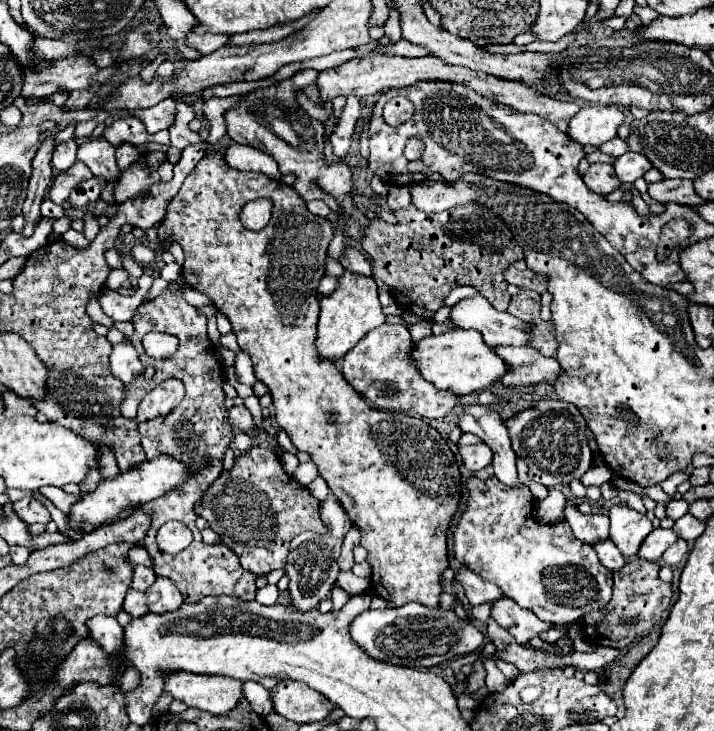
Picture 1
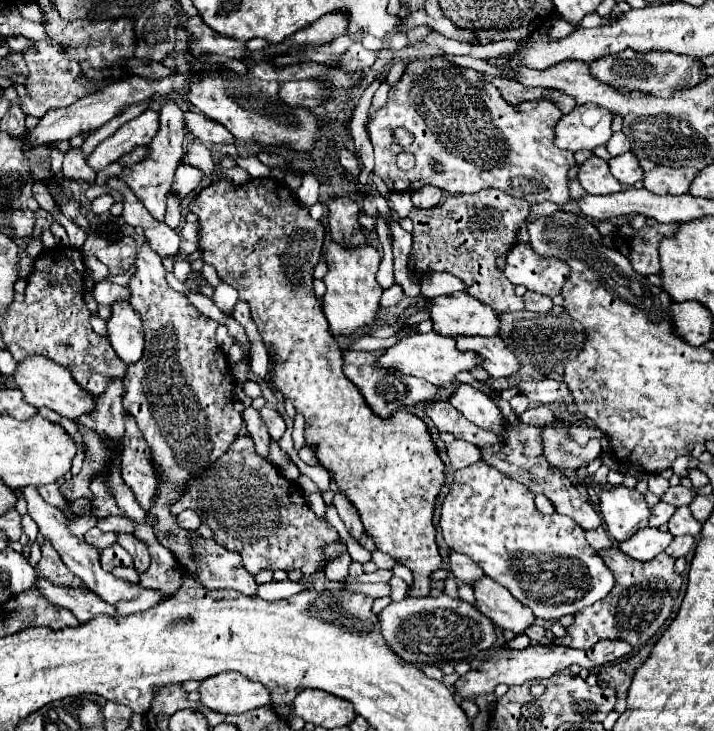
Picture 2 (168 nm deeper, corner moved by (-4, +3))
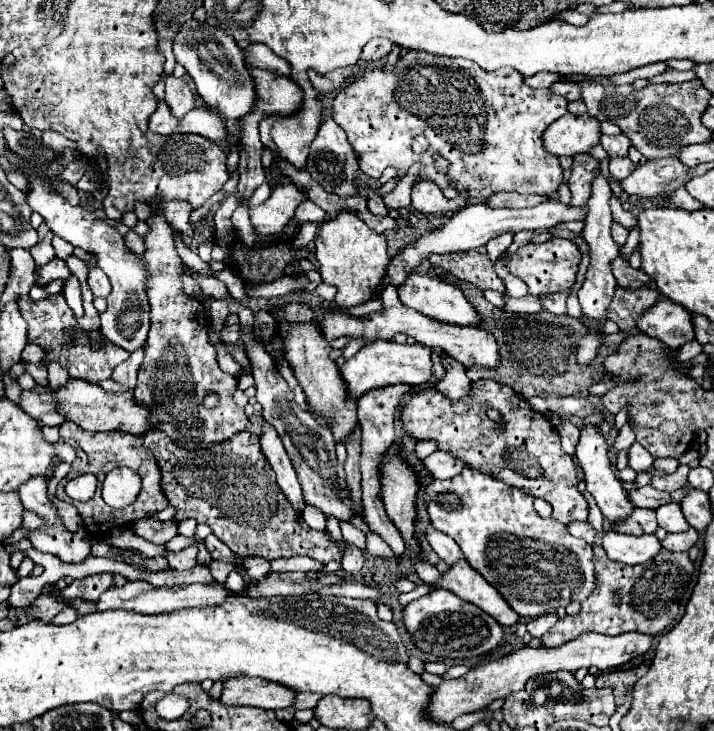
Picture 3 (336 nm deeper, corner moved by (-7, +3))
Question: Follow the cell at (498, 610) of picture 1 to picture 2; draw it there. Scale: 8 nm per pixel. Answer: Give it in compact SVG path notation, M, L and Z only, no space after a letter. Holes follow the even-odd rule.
M485 576L473 588L479 610L487 618L491 618L493 624L497 624L499 628L511 630L515 634L525 634L525 630L535 624L535 616L531 608L525 608L525 604L515 600L507 592L507 588L493 582L491 578Z

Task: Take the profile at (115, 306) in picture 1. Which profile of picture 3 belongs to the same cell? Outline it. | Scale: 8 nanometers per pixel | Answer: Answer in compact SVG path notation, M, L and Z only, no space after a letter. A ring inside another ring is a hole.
M92 268L88 272L88 286L94 296L106 298L110 292L110 280L108 280L108 276L104 276L104 272L100 268Z

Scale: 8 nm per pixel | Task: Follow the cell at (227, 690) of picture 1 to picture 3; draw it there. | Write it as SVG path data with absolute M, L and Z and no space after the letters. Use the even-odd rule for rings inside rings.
M230 678L224 682L222 704L228 706L256 706L264 710L292 708L296 692L282 684L272 684L260 678Z

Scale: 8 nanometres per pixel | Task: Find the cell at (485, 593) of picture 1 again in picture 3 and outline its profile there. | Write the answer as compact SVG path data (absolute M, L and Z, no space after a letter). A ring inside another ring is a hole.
M432 526L426 528L426 540L430 542L430 546L434 548L434 552L436 552L448 566L462 558L462 552L460 552L458 544L456 544L450 536L446 536L444 532L440 532L440 530L432 528Z

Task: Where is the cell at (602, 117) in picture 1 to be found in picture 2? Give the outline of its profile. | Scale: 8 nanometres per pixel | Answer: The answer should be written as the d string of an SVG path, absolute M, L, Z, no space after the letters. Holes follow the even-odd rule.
M575 106L565 114L555 128L555 144L563 150L595 150L603 146L613 136L611 130L613 114L597 106Z

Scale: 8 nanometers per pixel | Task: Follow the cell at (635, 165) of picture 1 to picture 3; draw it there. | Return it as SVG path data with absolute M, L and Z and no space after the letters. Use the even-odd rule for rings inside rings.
M610 158L610 174L618 180L624 180L636 166L628 158Z

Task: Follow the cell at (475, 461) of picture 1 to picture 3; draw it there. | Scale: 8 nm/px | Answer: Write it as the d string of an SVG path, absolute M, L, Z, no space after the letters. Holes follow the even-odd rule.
M434 452L422 460L422 466L430 472L430 476L434 480L444 480L444 478L456 476L466 464L462 460L450 456L448 452Z

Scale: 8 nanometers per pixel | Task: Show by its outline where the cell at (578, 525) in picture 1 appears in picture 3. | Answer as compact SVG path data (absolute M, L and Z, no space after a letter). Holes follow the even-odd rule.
M478 380L472 384L472 396L468 400L448 400L430 386L404 402L400 422L410 438L434 440L438 450L450 452L470 468L546 500L552 504L552 518L558 522L570 524L588 518L588 502L578 492L574 458L560 448L558 430L544 414L534 412L526 398L512 392L512 388L500 386L494 380ZM488 408L502 412L502 426L486 416Z

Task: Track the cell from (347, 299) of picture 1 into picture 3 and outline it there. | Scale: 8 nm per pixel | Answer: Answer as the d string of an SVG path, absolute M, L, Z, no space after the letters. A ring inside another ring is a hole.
M338 212L334 218L326 218L314 240L318 270L324 282L338 288L336 306L350 308L372 298L372 290L378 290L384 282L388 258L386 238L370 230L354 212Z

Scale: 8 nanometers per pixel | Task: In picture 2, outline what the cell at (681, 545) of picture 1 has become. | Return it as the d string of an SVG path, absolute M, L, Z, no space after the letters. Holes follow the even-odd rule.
M677 536L669 546L667 546L667 554L673 558L681 558L687 556L689 550L693 548L693 536Z

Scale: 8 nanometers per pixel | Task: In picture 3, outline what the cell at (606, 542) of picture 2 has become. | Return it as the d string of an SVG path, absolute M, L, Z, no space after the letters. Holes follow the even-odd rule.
M570 522L568 532L576 538L582 538L588 544L594 544L598 540L598 534L592 530L592 526L588 522Z

